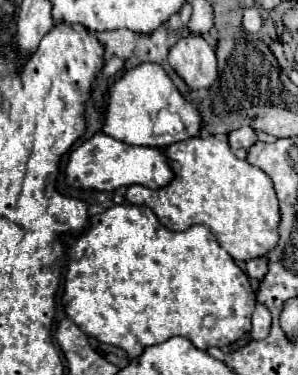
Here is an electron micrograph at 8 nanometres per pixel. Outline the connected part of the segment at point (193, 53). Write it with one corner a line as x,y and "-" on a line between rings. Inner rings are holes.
203,36
179,38
169,52
169,64
193,90
209,88
217,80
215,50

